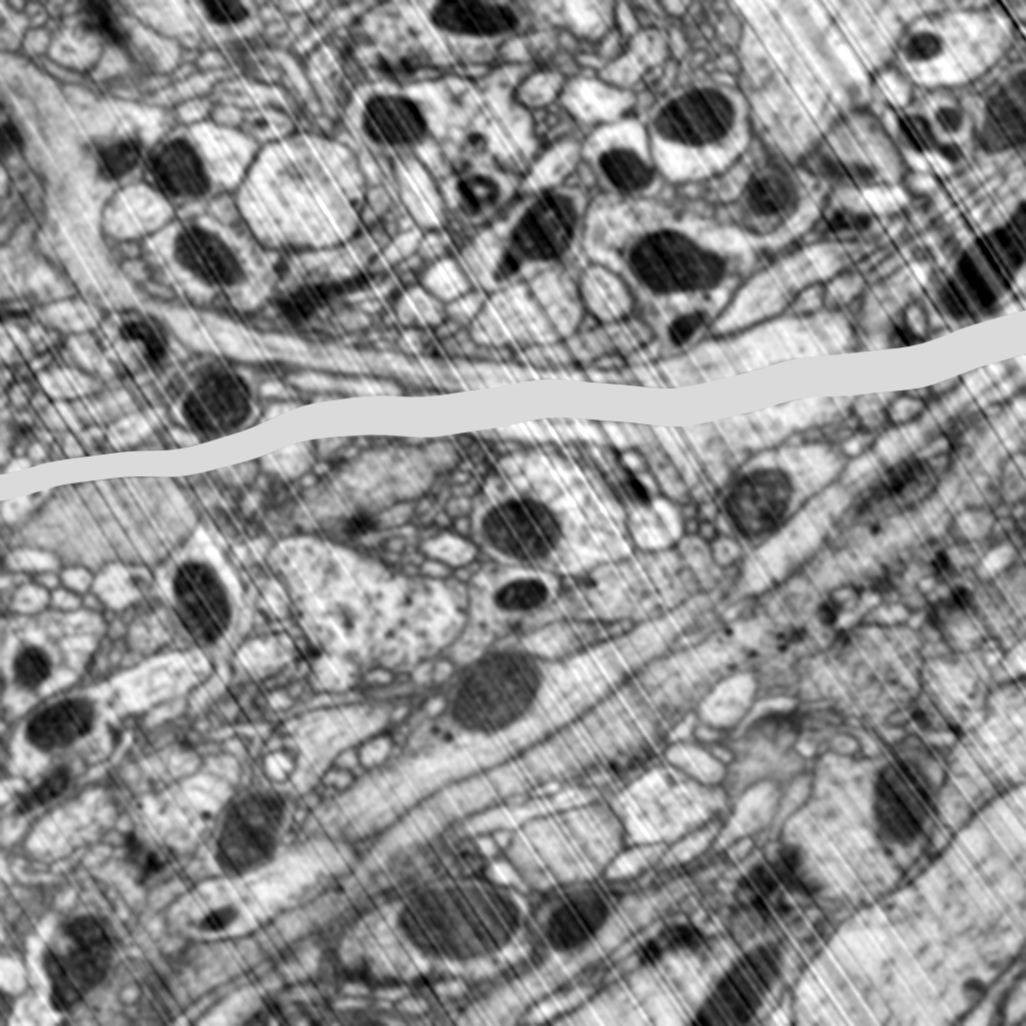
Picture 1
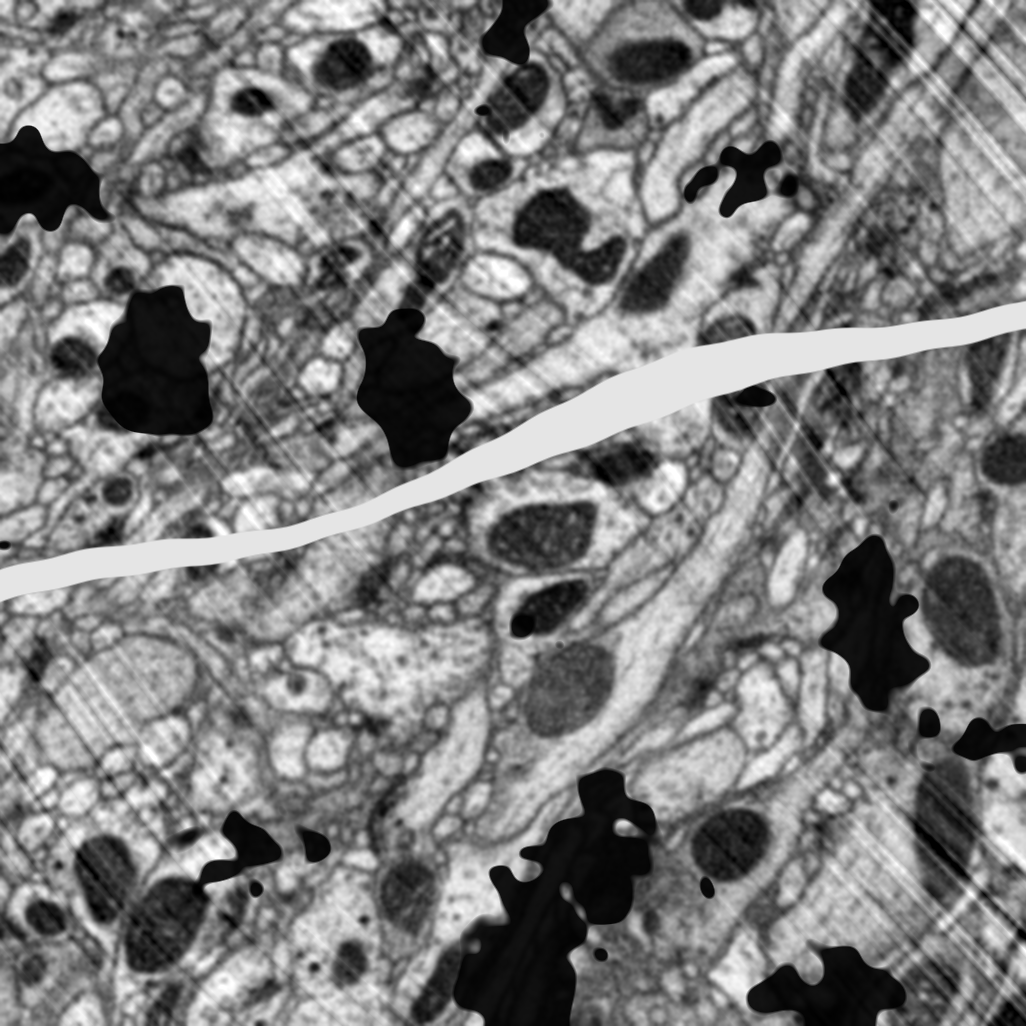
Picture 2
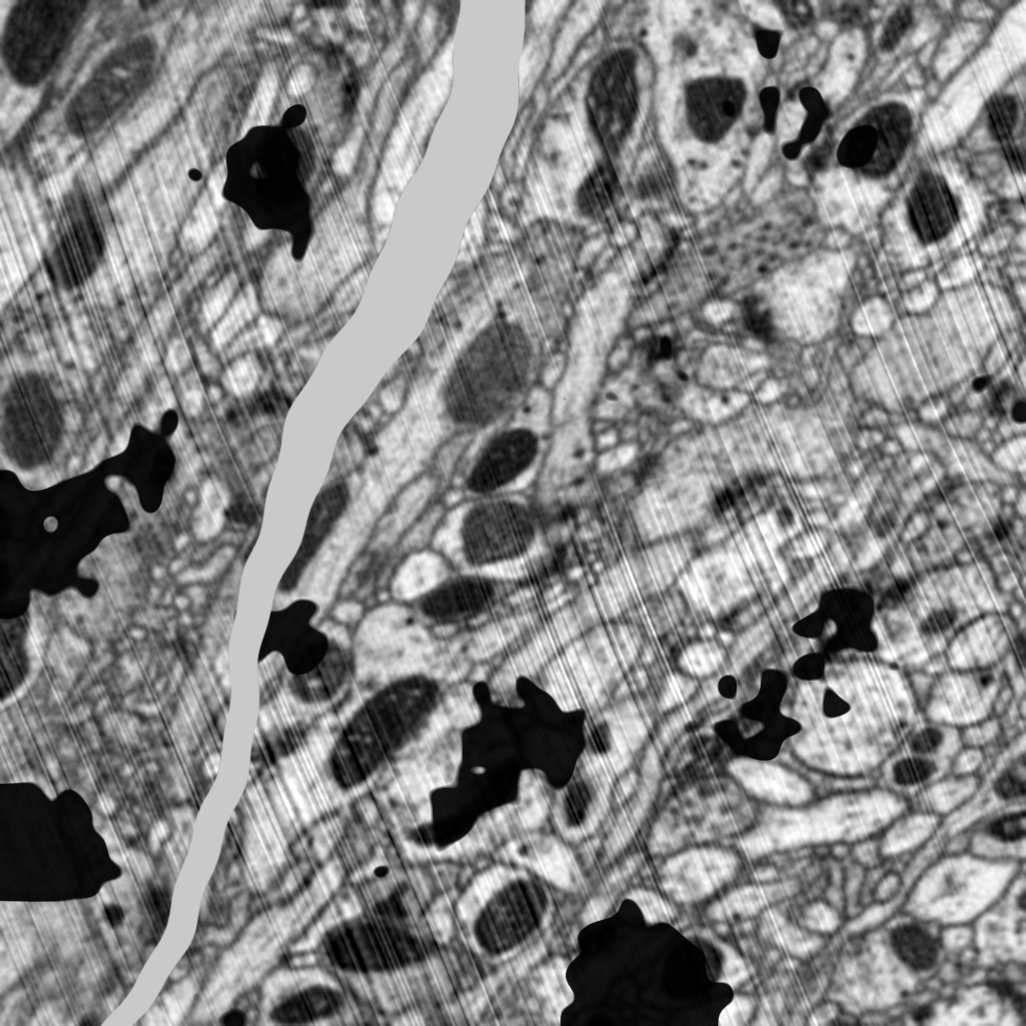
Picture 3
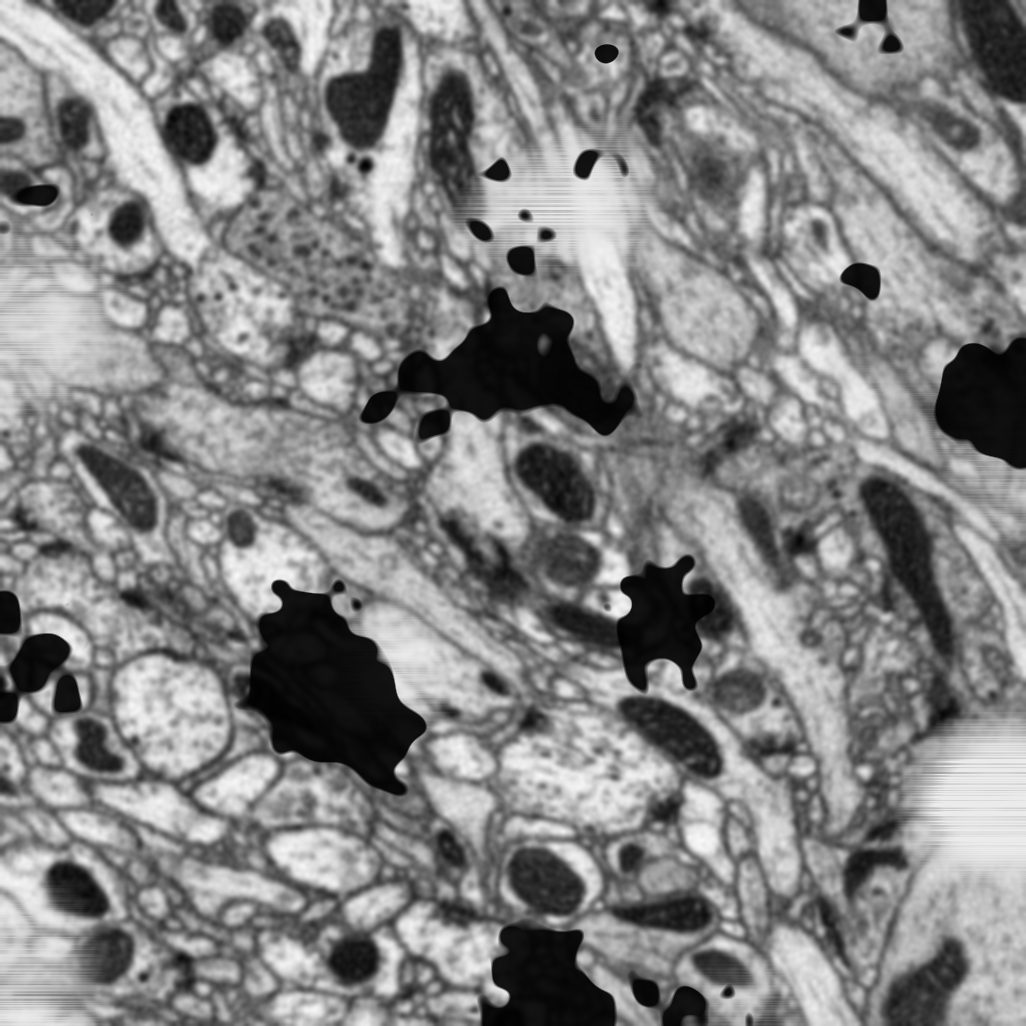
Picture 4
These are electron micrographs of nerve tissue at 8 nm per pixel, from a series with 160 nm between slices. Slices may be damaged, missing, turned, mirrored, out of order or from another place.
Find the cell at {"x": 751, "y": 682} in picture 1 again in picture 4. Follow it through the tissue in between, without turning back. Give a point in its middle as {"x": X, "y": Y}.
{"x": 837, "y": 554}

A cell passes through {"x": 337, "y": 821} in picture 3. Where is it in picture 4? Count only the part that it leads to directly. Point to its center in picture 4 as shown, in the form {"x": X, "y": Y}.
{"x": 737, "y": 845}

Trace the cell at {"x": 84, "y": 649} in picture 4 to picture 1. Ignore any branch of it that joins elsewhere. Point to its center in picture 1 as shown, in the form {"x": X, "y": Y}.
{"x": 135, "y": 210}

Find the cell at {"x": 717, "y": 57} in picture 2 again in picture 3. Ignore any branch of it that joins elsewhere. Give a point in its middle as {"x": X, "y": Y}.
{"x": 347, "y": 906}

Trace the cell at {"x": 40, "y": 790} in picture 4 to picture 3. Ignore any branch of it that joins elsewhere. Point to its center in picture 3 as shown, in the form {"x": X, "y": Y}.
{"x": 941, "y": 798}

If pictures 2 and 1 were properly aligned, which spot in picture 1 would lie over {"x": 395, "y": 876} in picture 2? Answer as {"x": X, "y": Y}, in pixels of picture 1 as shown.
{"x": 260, "y": 782}

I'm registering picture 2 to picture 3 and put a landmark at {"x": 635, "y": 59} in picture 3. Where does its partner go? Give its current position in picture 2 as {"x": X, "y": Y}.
{"x": 431, "y": 999}

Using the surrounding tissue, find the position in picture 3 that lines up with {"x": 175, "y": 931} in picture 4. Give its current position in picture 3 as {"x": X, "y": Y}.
{"x": 855, "y": 926}

